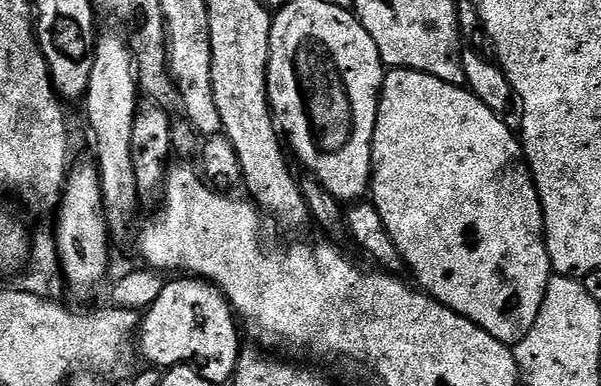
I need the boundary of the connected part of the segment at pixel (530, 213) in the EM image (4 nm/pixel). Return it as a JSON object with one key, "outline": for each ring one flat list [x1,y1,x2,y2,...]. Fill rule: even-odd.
{"outline":[[386,70,373,134,371,201,379,209,379,217,383,217,383,225,387,225,387,233,391,241,395,241,406,268,410,272,413,270,414,277,418,279,416,282,434,299,438,299,443,306,449,307,463,318,471,320,476,327,481,327,500,343,516,345,520,339,527,337,527,333,531,333,531,325,535,325,535,317,539,317,539,309,543,305,543,297,551,278,549,254,545,248,545,218,520,138,509,131,507,125,503,125,503,121,499,121,499,117,495,117,495,113,491,113,491,109,487,109,487,105,483,105,483,101,479,101,479,97,475,97,472,91,465,87,456,87,447,81,439,81,439,77,431,77,427,73]]}

